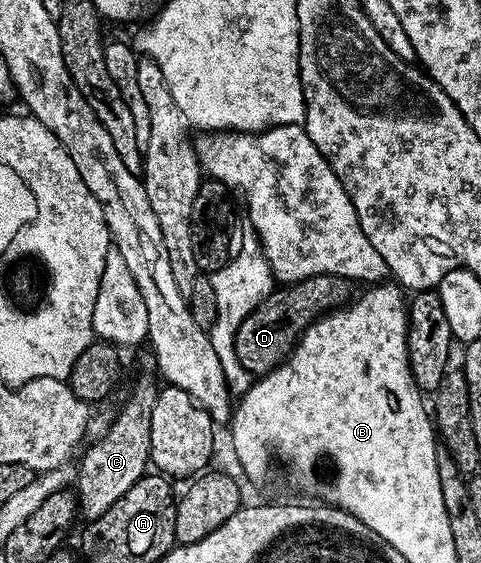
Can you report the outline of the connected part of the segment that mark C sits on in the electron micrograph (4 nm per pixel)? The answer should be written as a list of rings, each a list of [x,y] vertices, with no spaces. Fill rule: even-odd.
[[[143,376],[131,388],[127,401],[119,408],[119,413],[113,416],[103,436],[93,442],[83,461],[77,467],[77,508],[80,513],[87,515],[88,521],[95,520],[129,486],[133,486],[148,471],[151,464],[151,447],[149,446],[149,418],[153,414],[153,402],[157,402],[159,388],[149,377]]]

